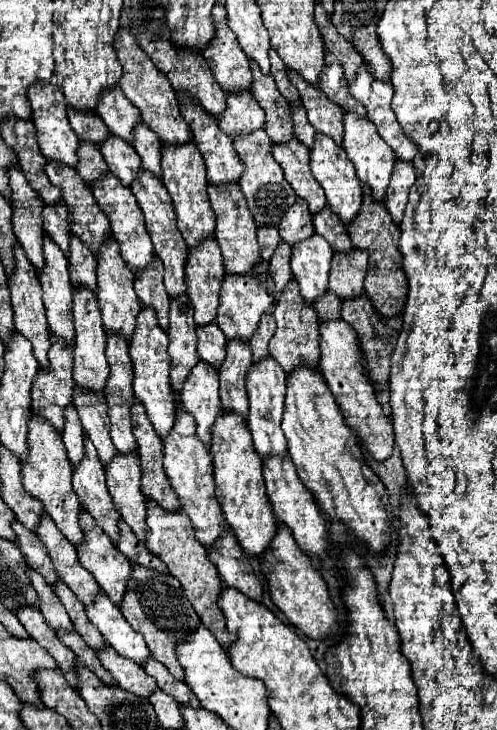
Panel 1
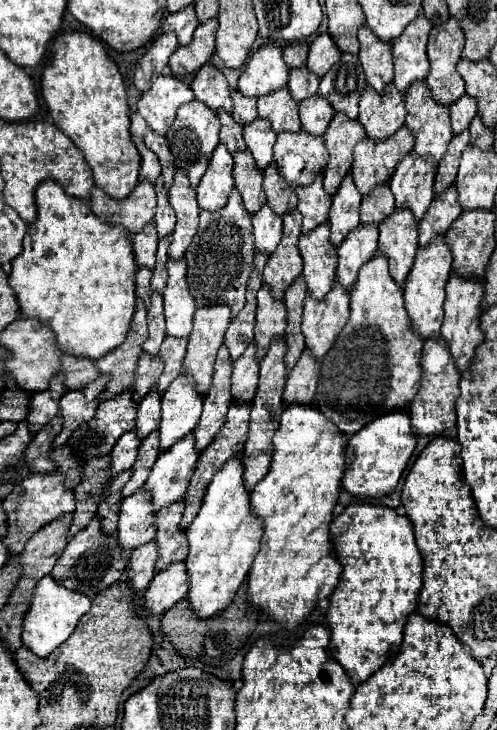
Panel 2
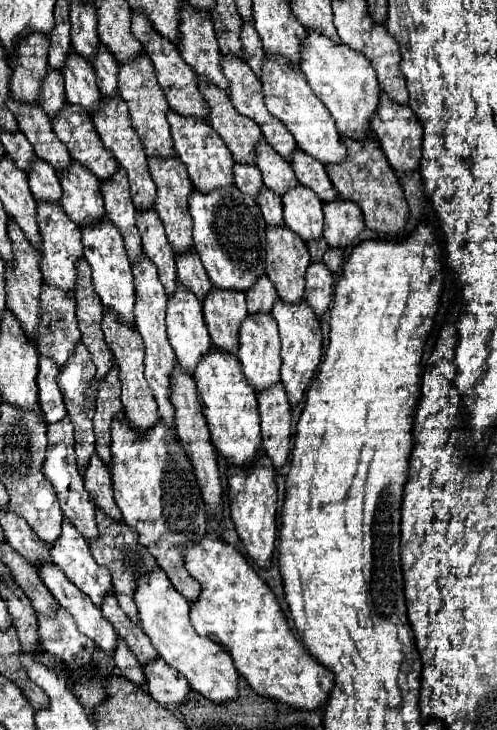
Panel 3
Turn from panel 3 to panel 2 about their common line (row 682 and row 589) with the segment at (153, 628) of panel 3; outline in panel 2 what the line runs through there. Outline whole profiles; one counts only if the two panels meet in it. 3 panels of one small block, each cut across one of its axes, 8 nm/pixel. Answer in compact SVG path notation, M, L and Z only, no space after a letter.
M238 452L226 460L218 474L214 474L206 488L202 508L186 530L190 542L190 552L186 558L190 574L188 600L198 618L214 616L222 608L230 606L260 548L264 522L250 508L250 492L246 490L242 476L244 454Z

